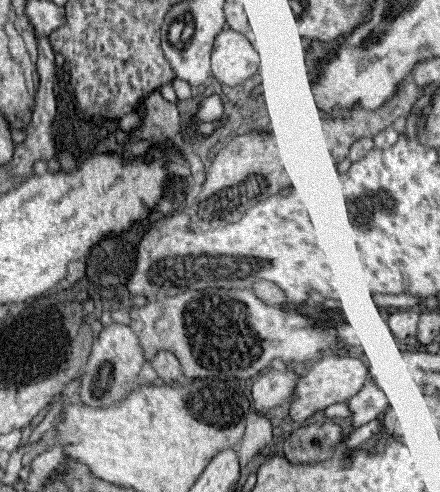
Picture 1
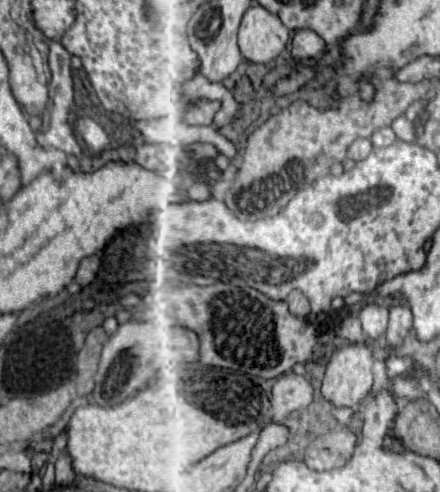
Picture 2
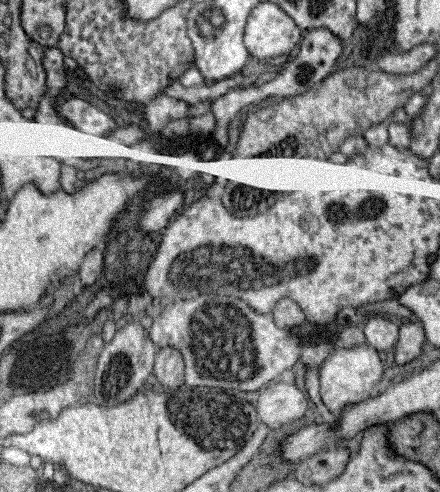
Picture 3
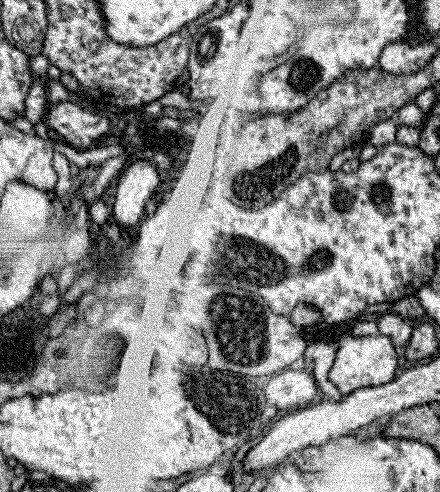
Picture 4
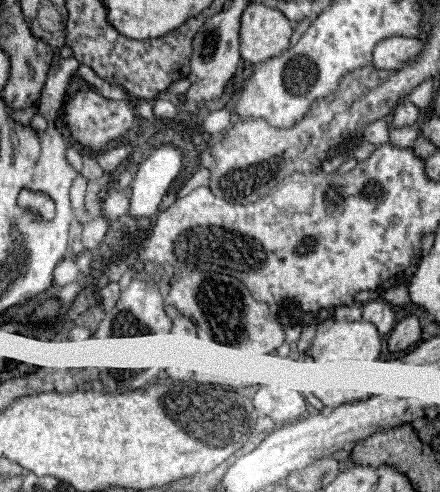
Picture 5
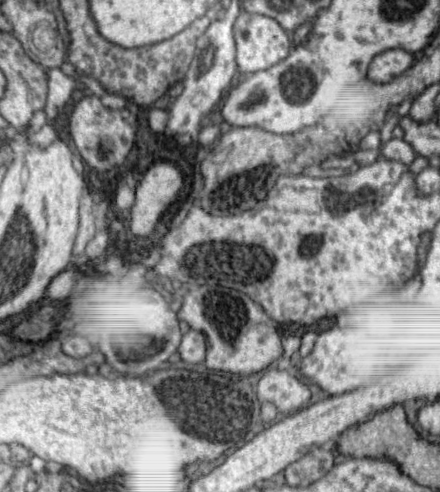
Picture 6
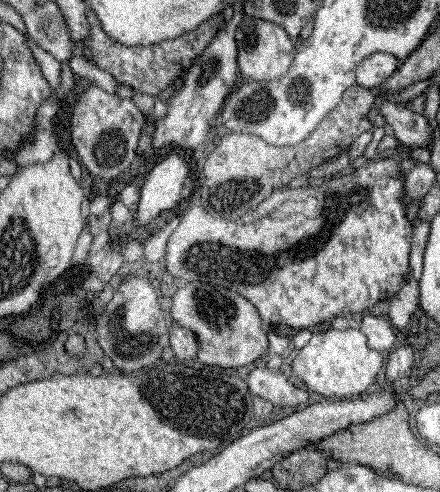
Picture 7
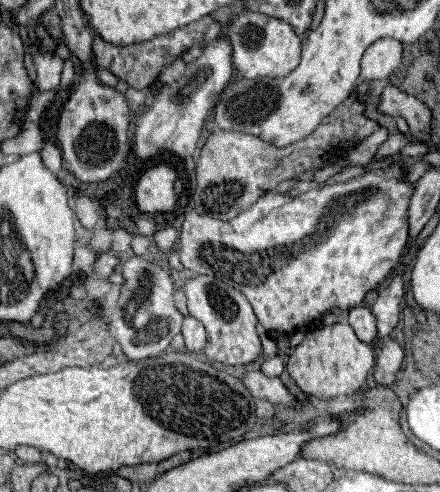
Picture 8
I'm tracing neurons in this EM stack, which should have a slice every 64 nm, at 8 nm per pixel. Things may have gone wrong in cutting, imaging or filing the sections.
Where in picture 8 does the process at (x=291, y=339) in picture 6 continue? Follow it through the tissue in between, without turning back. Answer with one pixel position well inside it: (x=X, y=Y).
(x=271, y=348)

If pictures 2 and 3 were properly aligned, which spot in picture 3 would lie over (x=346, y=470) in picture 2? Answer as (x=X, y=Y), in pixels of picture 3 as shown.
(x=344, y=481)

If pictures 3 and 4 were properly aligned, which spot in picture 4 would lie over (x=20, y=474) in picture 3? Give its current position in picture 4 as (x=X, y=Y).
(x=1, y=472)

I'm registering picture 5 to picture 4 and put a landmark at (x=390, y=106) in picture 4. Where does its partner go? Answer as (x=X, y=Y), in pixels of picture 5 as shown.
(x=385, y=103)

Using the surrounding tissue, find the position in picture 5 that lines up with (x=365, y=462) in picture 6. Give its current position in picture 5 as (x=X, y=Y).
(x=366, y=475)

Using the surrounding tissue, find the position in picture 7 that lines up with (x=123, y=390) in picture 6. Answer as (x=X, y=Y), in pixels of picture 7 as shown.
(x=122, y=391)

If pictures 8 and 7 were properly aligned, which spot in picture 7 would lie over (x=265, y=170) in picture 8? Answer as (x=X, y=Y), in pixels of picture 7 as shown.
(x=269, y=173)

